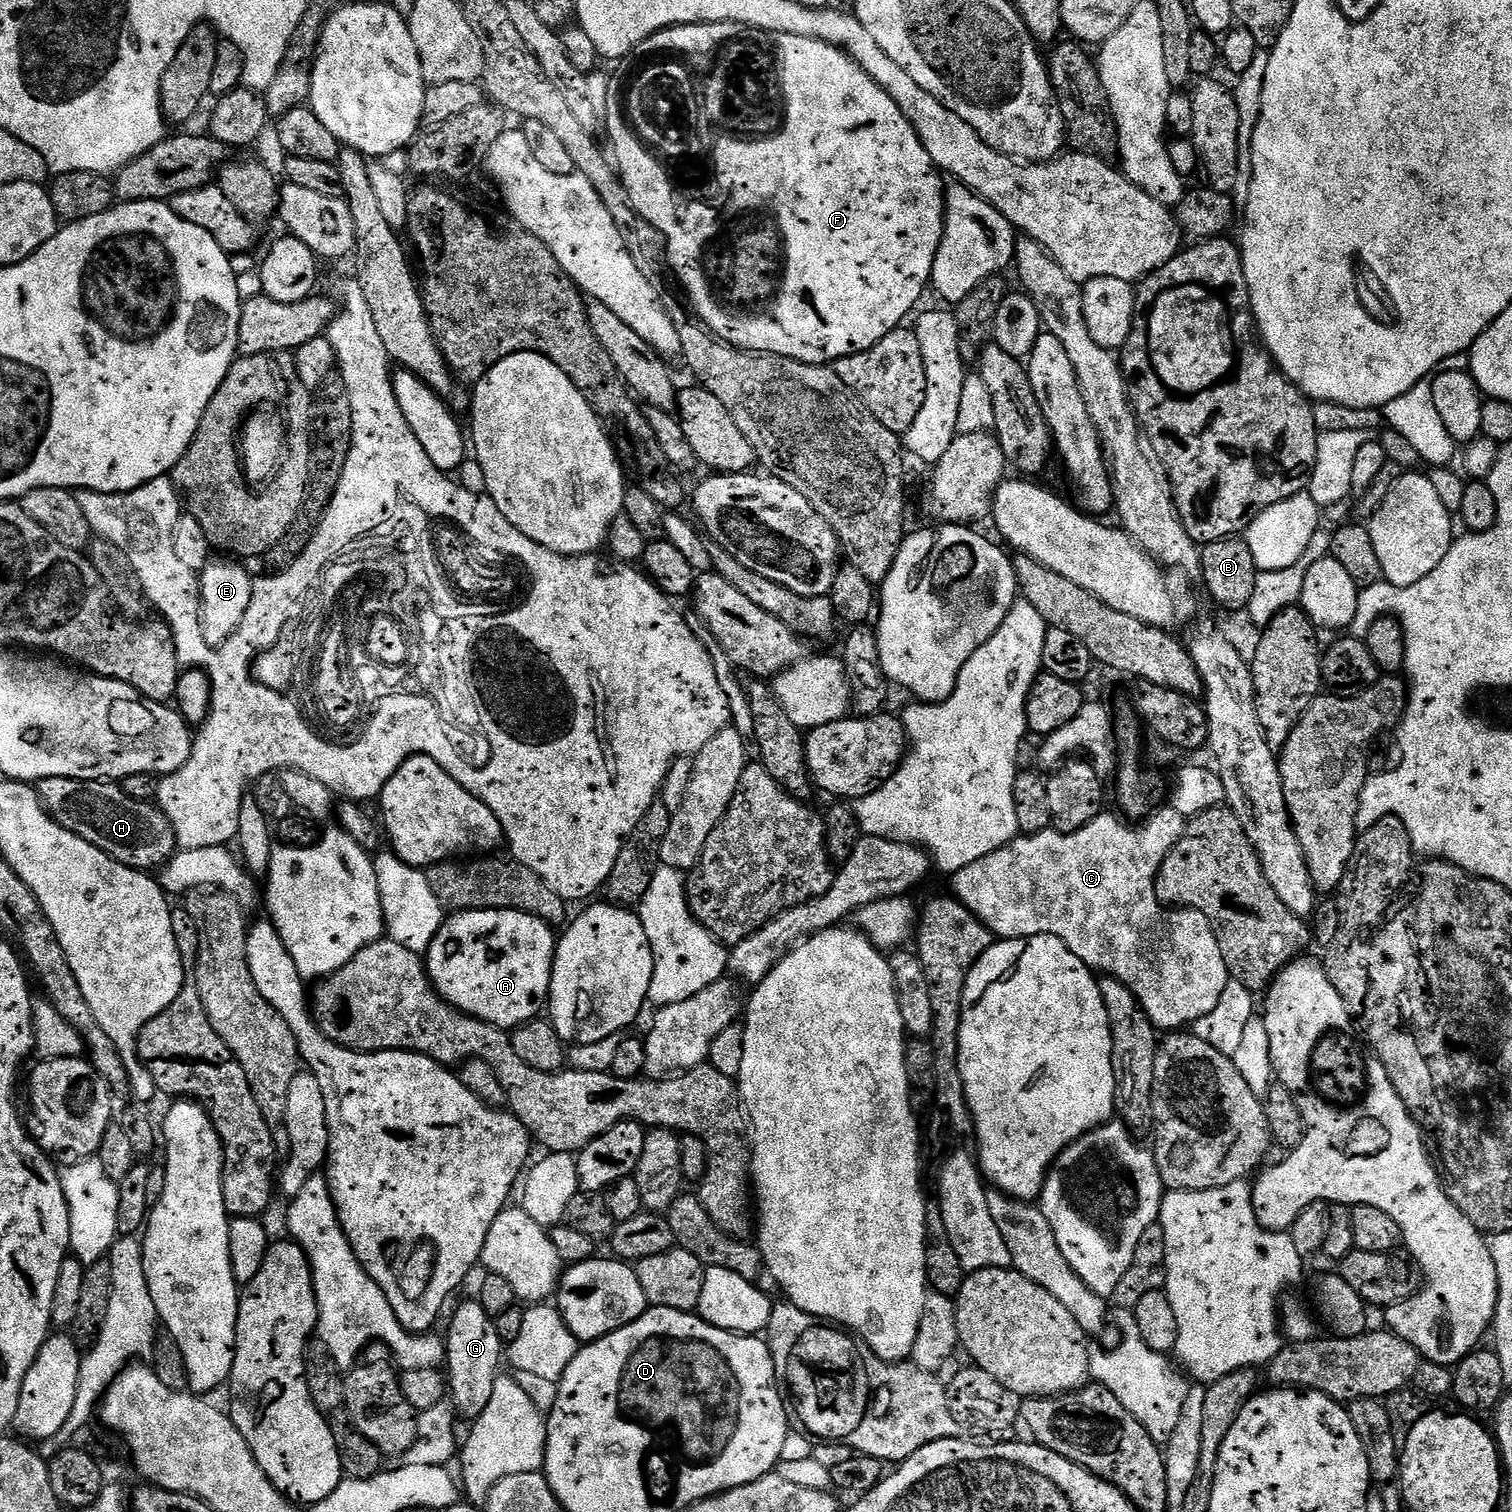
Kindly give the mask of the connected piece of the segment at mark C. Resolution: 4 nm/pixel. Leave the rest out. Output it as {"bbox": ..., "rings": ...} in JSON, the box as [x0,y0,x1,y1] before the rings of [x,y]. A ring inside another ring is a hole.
{"bbox":[951,807,1230,1030],"rings":[[[1157,807],[1147,818],[1141,819],[1135,828],[1135,823],[1121,818],[1119,815],[1111,816],[1108,810],[1101,812],[1094,822],[1079,828],[1077,832],[1058,832],[1049,830],[1039,832],[1033,836],[1017,835],[1015,840],[1005,846],[986,854],[986,858],[978,858],[978,862],[970,862],[962,870],[958,870],[951,877],[955,899],[966,905],[978,919],[991,930],[993,937],[1001,940],[1022,940],[1025,936],[1056,936],[1071,952],[1078,954],[1087,968],[1093,973],[1113,976],[1118,982],[1122,982],[1138,998],[1142,1010],[1152,1020],[1152,1025],[1158,1030],[1180,1030],[1185,1026],[1192,1026],[1196,1020],[1210,1014],[1219,1004],[1224,989],[1230,977],[1228,967],[1222,958],[1222,950],[1218,946],[1218,938],[1210,926],[1210,922],[1196,908],[1187,906],[1179,910],[1161,904],[1156,897],[1156,871],[1162,866],[1164,859],[1170,854],[1170,850],[1182,838],[1186,818],[1174,807]]]}

